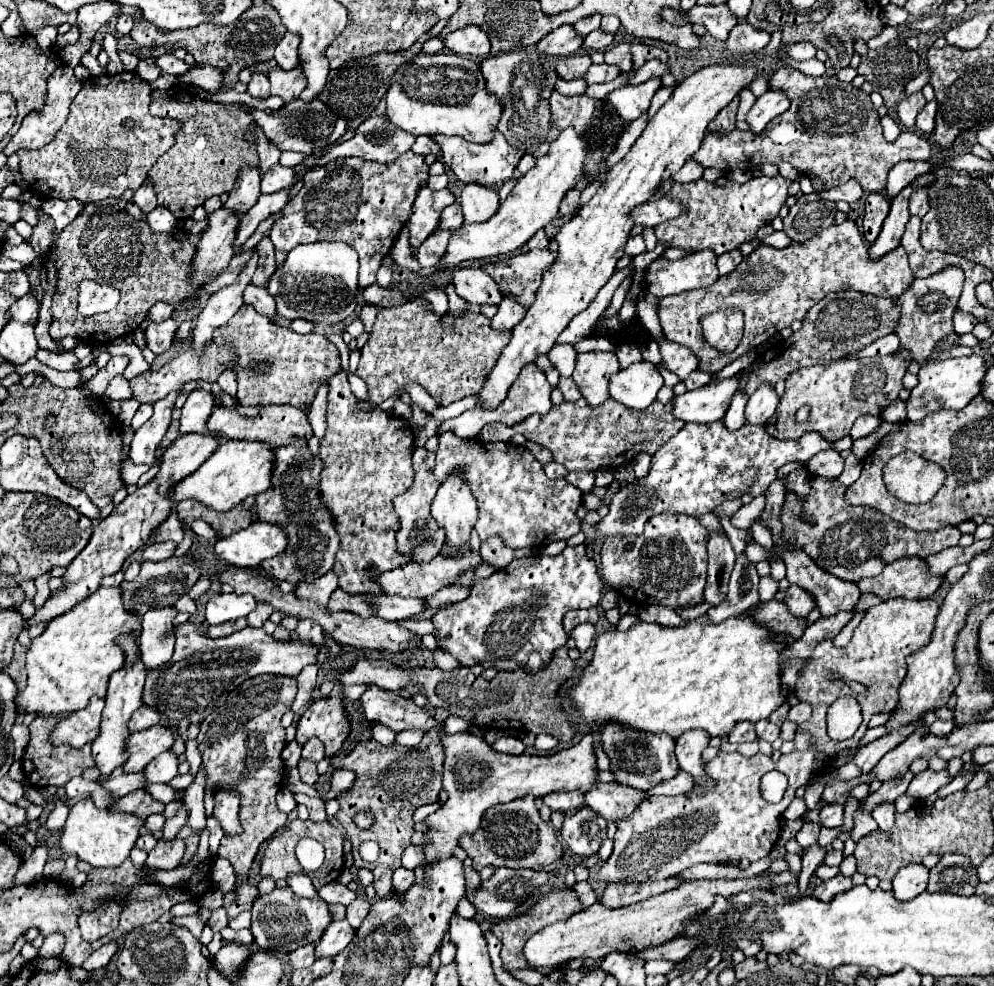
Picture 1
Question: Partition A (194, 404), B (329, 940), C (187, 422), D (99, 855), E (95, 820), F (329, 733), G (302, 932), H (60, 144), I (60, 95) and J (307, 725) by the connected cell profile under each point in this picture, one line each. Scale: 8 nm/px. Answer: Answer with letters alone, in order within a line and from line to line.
A C
B
D E
F J
G
H
I

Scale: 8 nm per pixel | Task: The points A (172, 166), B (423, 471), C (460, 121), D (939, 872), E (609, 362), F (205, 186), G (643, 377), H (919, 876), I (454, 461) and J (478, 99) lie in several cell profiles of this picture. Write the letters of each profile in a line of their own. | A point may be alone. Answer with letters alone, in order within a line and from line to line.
A F
B
C J
D
E
G
H
I

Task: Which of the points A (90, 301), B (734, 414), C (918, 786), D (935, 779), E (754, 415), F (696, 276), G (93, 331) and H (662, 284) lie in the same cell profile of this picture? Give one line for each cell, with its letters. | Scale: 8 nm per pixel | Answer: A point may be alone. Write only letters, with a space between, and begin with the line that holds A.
A
B
C D
E
F H
G

